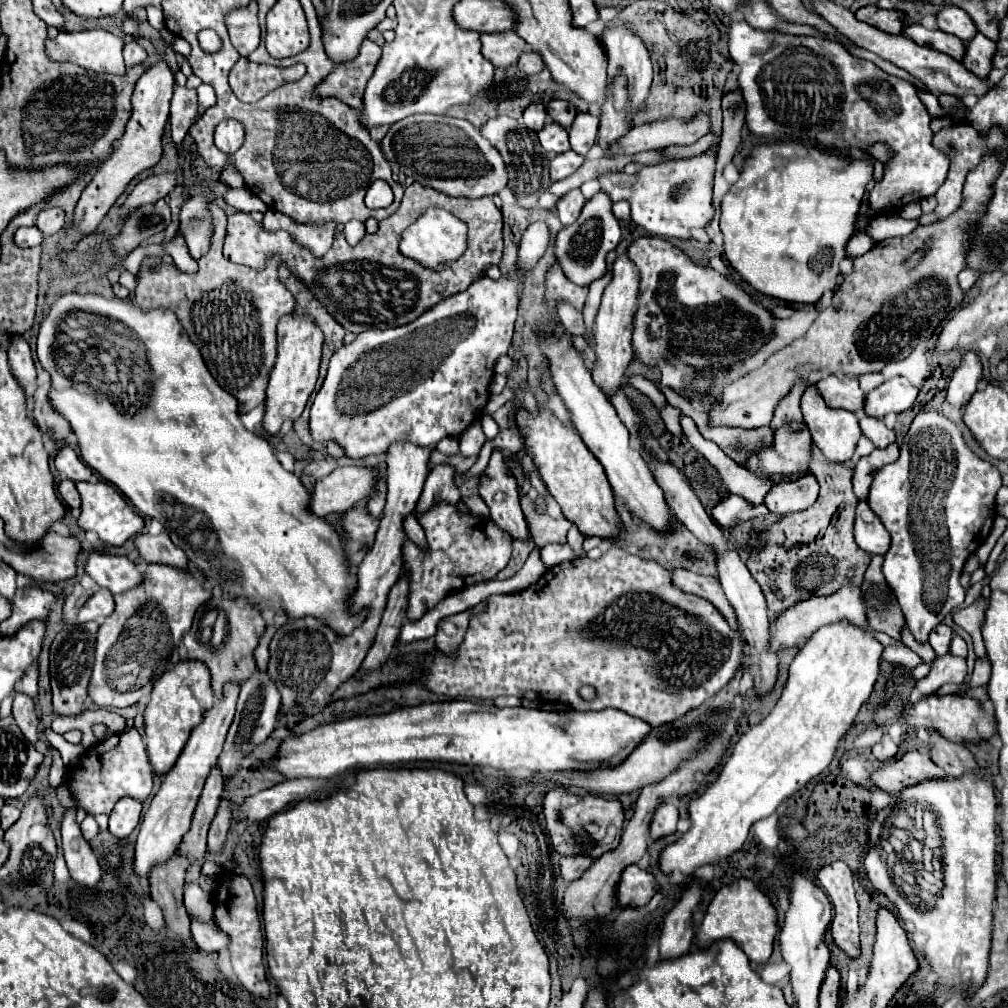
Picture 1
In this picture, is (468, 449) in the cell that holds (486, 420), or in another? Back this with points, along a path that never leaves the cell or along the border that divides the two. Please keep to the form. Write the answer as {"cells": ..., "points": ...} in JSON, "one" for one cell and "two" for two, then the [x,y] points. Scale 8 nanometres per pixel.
{"cells":"two","points":[[480,421],[482,430],[487,440]]}

